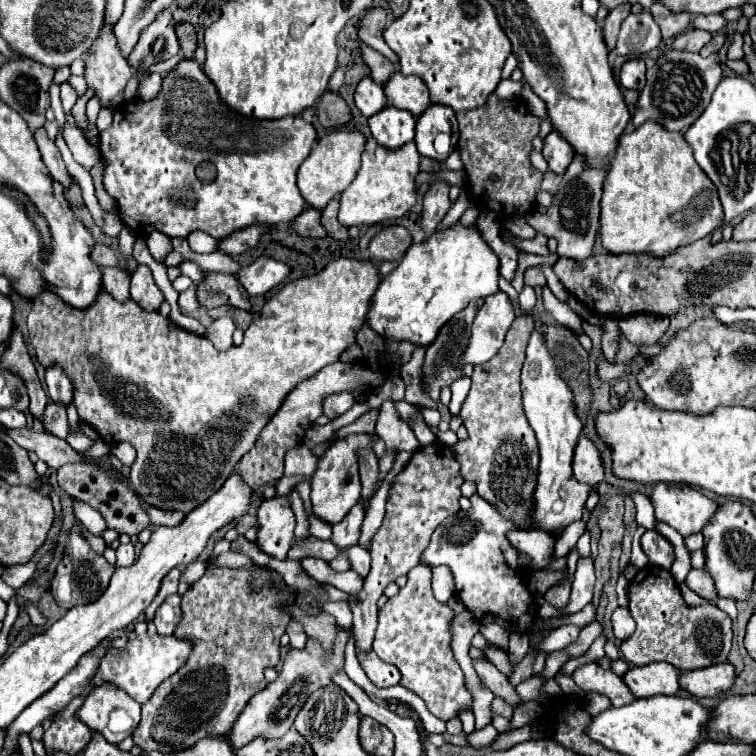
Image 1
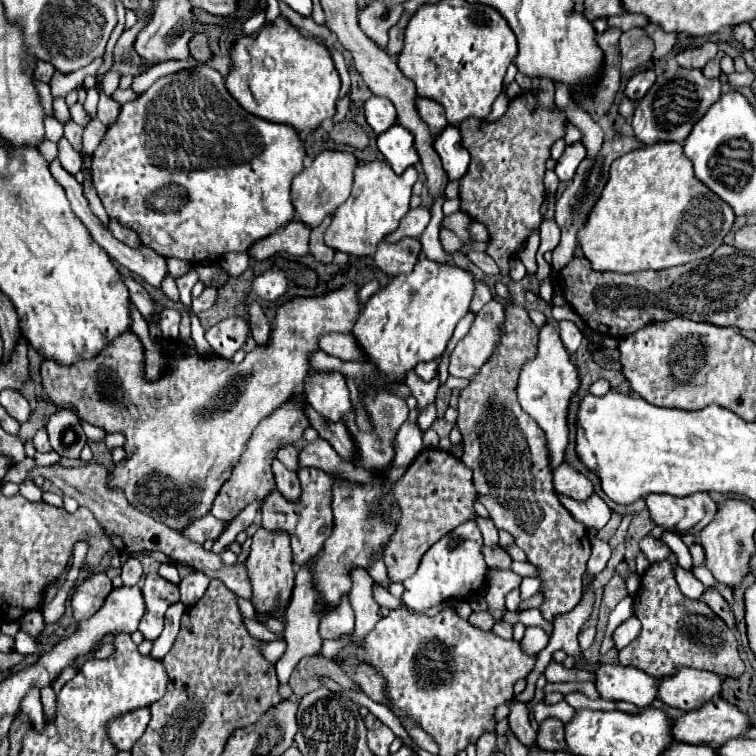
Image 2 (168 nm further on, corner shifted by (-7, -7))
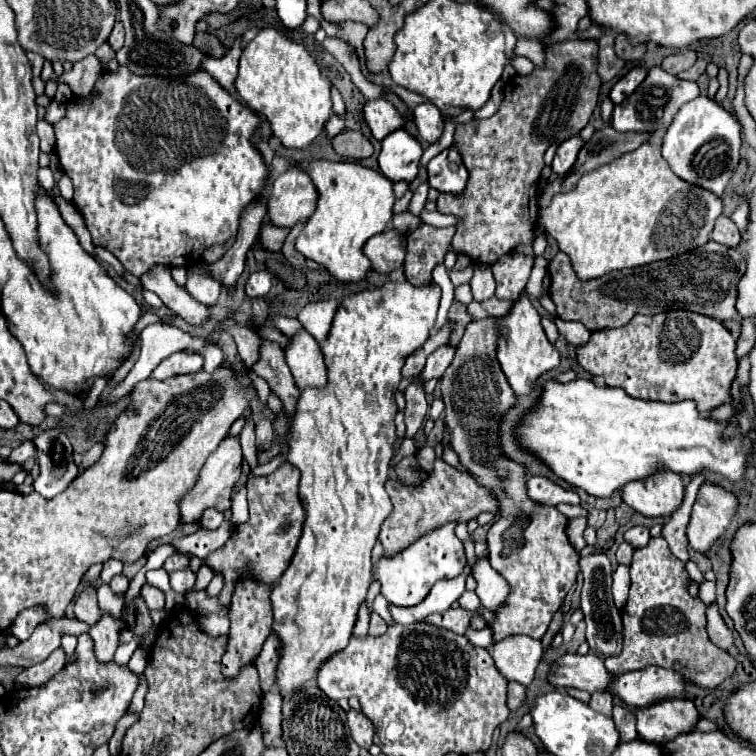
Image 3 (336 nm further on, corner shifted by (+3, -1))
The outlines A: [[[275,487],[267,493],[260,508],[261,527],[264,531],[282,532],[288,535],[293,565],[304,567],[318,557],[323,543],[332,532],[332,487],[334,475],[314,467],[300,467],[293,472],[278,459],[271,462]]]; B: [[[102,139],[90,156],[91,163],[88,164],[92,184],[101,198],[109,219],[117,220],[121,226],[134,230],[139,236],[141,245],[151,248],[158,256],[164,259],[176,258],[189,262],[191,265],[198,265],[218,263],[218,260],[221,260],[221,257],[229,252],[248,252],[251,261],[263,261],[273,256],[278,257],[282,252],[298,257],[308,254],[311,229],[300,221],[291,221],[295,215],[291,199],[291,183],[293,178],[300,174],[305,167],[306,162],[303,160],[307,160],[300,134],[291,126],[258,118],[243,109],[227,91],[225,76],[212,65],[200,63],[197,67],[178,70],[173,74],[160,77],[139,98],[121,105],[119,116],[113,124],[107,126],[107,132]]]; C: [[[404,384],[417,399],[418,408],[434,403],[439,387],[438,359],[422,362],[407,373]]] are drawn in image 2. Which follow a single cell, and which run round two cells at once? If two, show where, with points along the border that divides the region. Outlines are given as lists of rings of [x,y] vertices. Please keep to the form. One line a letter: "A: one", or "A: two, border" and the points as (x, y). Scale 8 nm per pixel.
A: two, border (296, 472), (295, 478), (299, 484), (299, 495), (295, 500), (289, 500), (275, 489)
B: two, border (290, 221), (256, 241), (248, 251)
C: two, border (414, 370), (413, 372), (424, 381), (429, 381), (435, 376), (437, 377)

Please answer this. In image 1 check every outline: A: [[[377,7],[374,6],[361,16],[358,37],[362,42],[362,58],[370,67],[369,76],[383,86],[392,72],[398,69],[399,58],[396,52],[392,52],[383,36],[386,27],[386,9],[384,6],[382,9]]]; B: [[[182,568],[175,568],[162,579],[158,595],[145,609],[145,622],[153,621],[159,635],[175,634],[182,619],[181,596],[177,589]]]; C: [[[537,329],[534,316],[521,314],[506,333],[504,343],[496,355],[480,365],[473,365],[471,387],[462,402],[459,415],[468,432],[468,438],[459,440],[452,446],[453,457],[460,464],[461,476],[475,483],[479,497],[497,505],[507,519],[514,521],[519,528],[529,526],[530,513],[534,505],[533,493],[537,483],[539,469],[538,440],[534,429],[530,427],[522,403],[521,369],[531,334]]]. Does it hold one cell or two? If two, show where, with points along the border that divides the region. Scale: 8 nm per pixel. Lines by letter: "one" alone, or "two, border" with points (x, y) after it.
A: two, border (362, 44), (365, 43), (374, 48), (397, 67)
B: two, border (176, 594), (170, 594), (157, 607), (154, 611), (153, 620)
C: one

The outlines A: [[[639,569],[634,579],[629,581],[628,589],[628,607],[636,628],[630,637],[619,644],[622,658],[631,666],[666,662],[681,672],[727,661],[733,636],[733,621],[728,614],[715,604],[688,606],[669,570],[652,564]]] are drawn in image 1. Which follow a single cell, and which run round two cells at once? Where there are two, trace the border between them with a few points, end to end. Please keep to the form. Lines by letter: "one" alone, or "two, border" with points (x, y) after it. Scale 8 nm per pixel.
A: one

